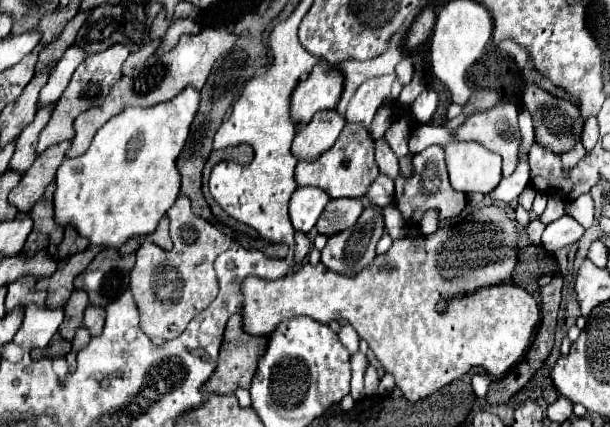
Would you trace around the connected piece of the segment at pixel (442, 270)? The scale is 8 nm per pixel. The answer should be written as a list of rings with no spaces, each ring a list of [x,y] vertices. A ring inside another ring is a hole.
[[[488,207],[474,211],[460,225],[448,225],[444,229],[438,229],[432,237],[424,237],[418,241],[404,237],[394,241],[386,255],[378,255],[374,259],[374,265],[356,277],[332,273],[322,263],[306,263],[298,271],[274,281],[246,277],[240,289],[244,297],[244,331],[250,335],[270,335],[284,317],[290,319],[306,315],[320,323],[328,323],[336,317],[342,317],[358,331],[362,339],[368,341],[370,349],[384,365],[384,369],[394,375],[396,385],[402,389],[408,401],[418,401],[422,397],[432,395],[436,389],[442,389],[450,381],[462,377],[472,367],[484,367],[492,377],[502,377],[514,363],[522,359],[524,351],[530,345],[532,333],[540,321],[538,303],[530,293],[516,285],[494,285],[510,281],[512,277],[512,269],[516,267],[518,255],[518,247],[514,245],[516,237],[516,227],[508,219],[504,209]],[[442,301],[446,301],[446,309],[440,311],[440,322],[436,322],[436,314]]]

